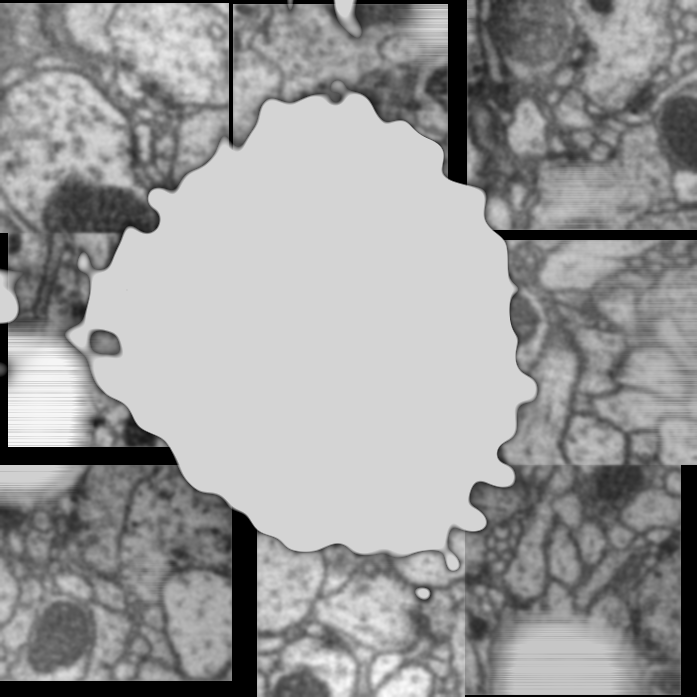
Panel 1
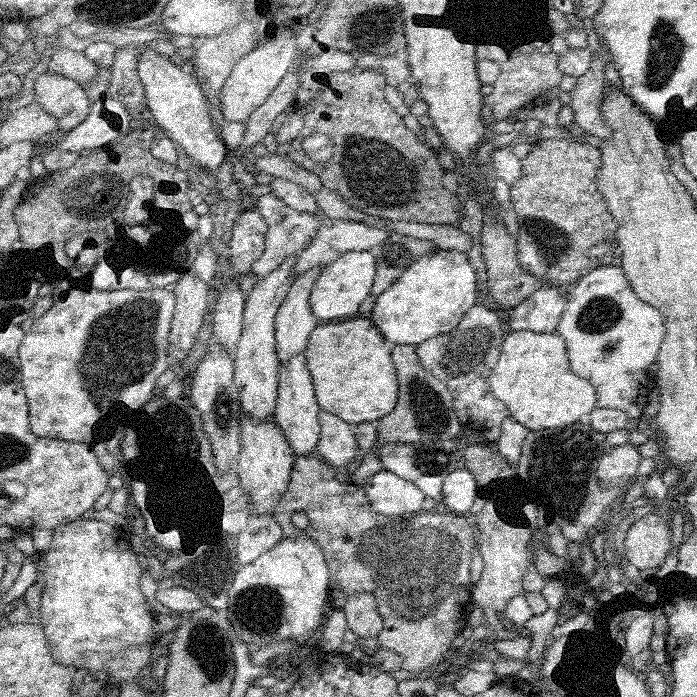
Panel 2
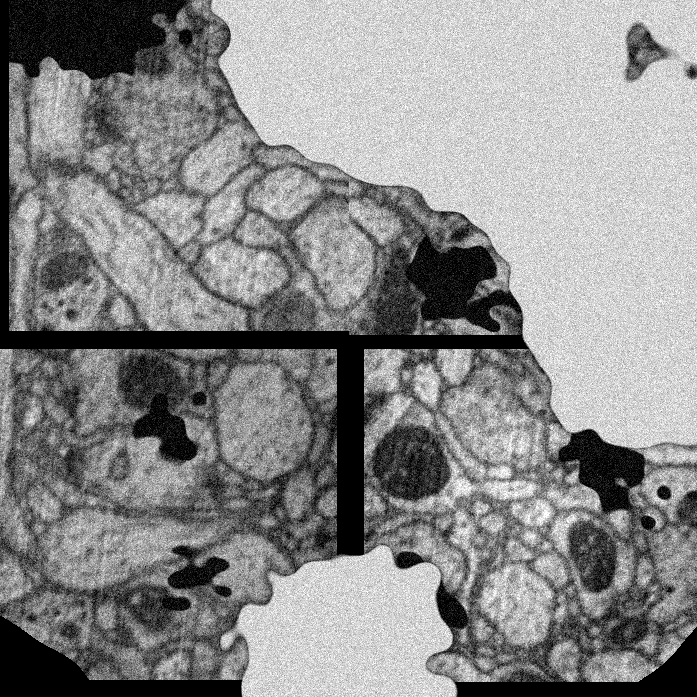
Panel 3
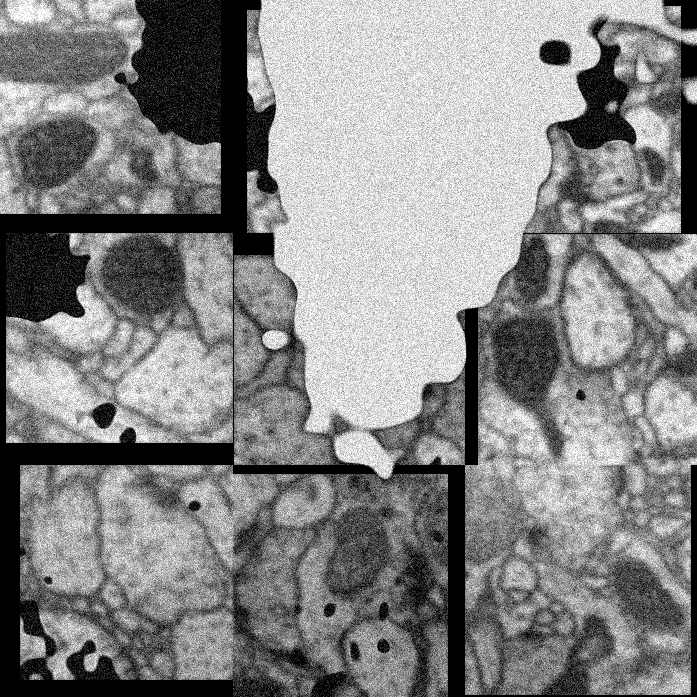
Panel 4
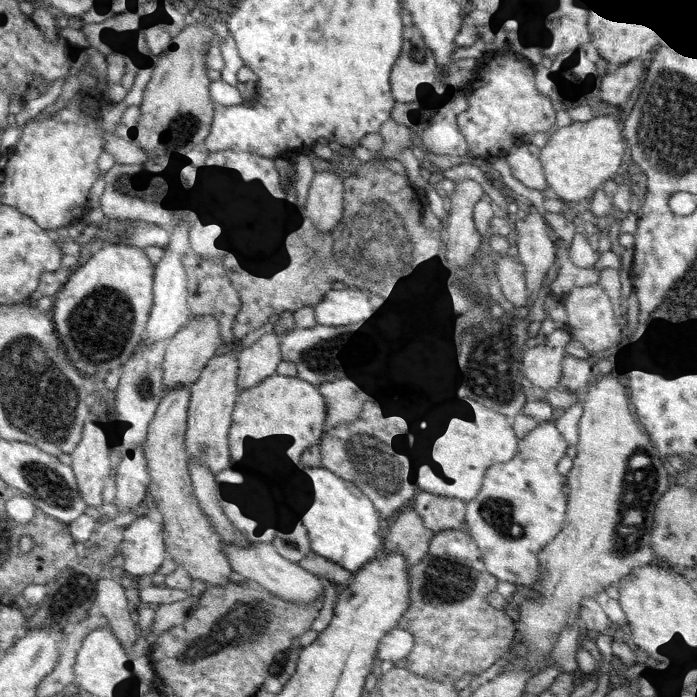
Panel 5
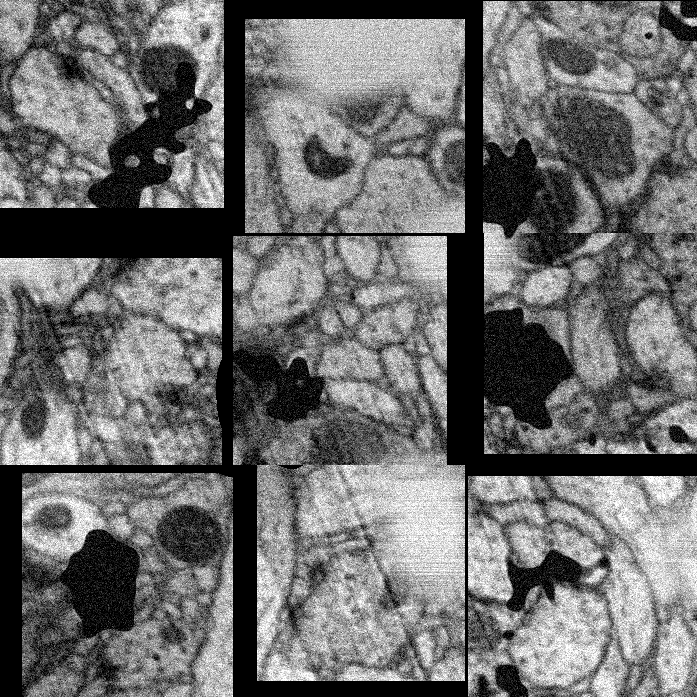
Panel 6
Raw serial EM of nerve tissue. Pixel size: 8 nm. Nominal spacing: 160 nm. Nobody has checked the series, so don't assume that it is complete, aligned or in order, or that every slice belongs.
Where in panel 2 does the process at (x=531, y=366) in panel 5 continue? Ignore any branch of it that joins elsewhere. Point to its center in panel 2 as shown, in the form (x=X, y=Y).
(x=615, y=468)

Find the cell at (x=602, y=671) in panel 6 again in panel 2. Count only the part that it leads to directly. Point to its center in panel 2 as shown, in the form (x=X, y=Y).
(x=336, y=444)

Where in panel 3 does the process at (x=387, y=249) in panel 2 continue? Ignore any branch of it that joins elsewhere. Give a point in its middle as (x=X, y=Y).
(x=257, y=228)

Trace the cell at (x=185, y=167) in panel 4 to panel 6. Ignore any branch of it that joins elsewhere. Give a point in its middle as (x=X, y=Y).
(x=497, y=480)

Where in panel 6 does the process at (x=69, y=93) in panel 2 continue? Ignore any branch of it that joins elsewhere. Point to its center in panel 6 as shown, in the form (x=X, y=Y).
(x=394, y=323)

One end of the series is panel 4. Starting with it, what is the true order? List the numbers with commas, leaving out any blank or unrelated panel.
4, 1, 3, 6, 5, 2

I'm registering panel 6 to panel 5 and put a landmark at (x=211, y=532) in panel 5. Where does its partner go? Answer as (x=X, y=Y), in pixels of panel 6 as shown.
(x=603, y=519)

